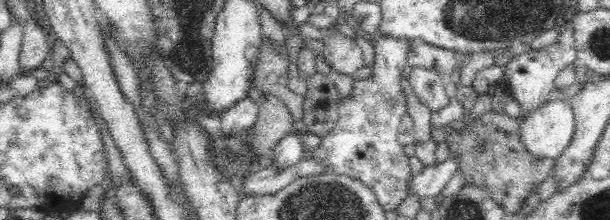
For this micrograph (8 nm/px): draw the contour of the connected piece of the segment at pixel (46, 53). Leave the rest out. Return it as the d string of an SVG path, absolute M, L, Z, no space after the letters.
M29 17L23 26L23 41L19 56L22 73L31 73L34 68L48 64L52 50L48 46L50 35L45 33L36 19Z

